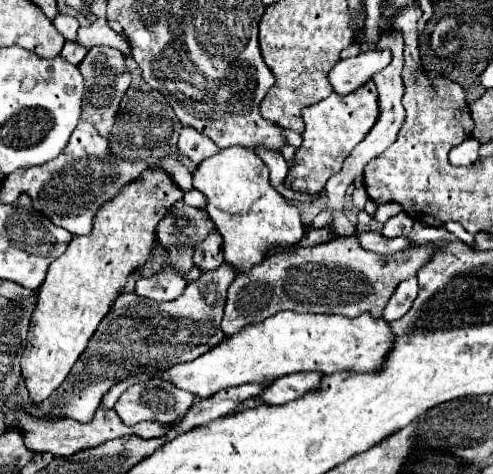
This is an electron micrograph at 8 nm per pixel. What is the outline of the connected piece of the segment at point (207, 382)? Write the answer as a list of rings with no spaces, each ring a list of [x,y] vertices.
[[[287,310],[243,328],[235,336],[225,338],[219,346],[211,348],[207,354],[199,356],[195,362],[177,364],[159,376],[199,398],[211,398],[219,390],[231,386],[273,382],[285,374],[301,370],[317,370],[321,374],[343,370],[369,374],[381,370],[383,358],[387,358],[393,342],[395,336],[389,330],[389,322],[375,320],[369,314],[345,318],[333,314],[297,314]]]

